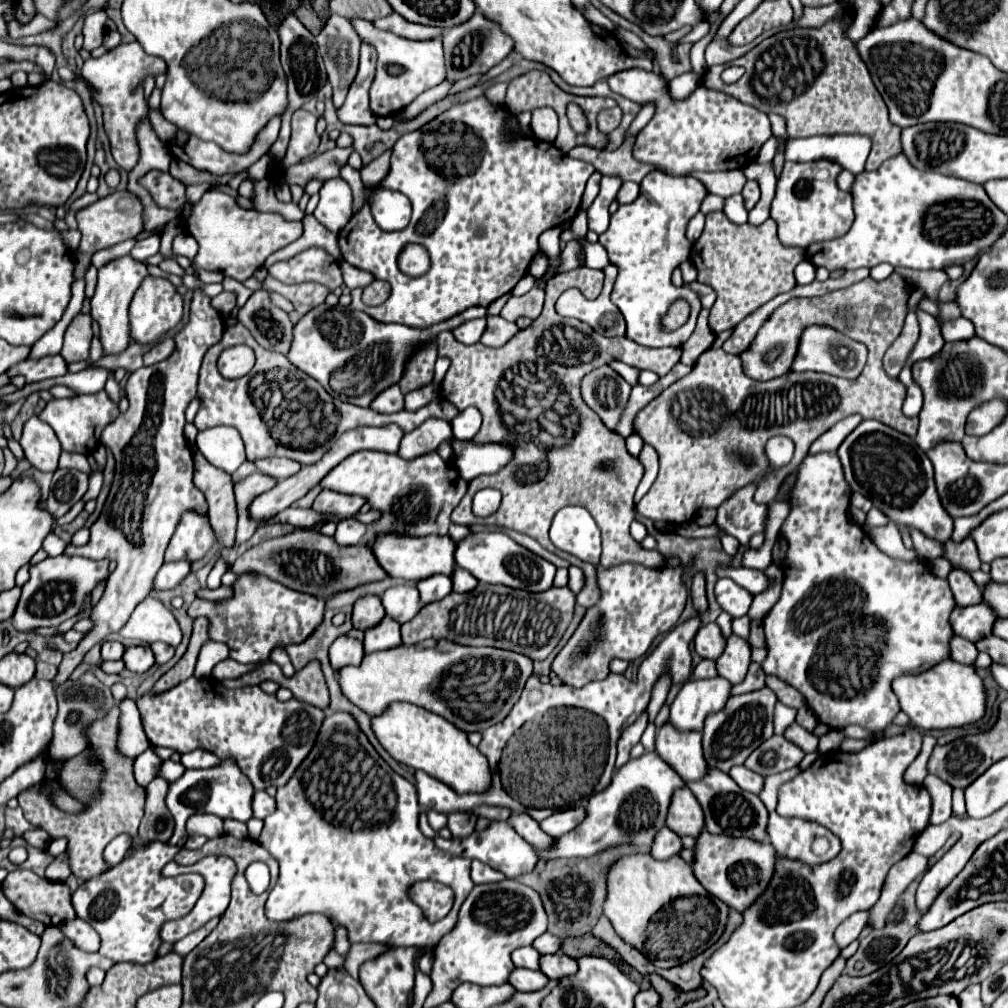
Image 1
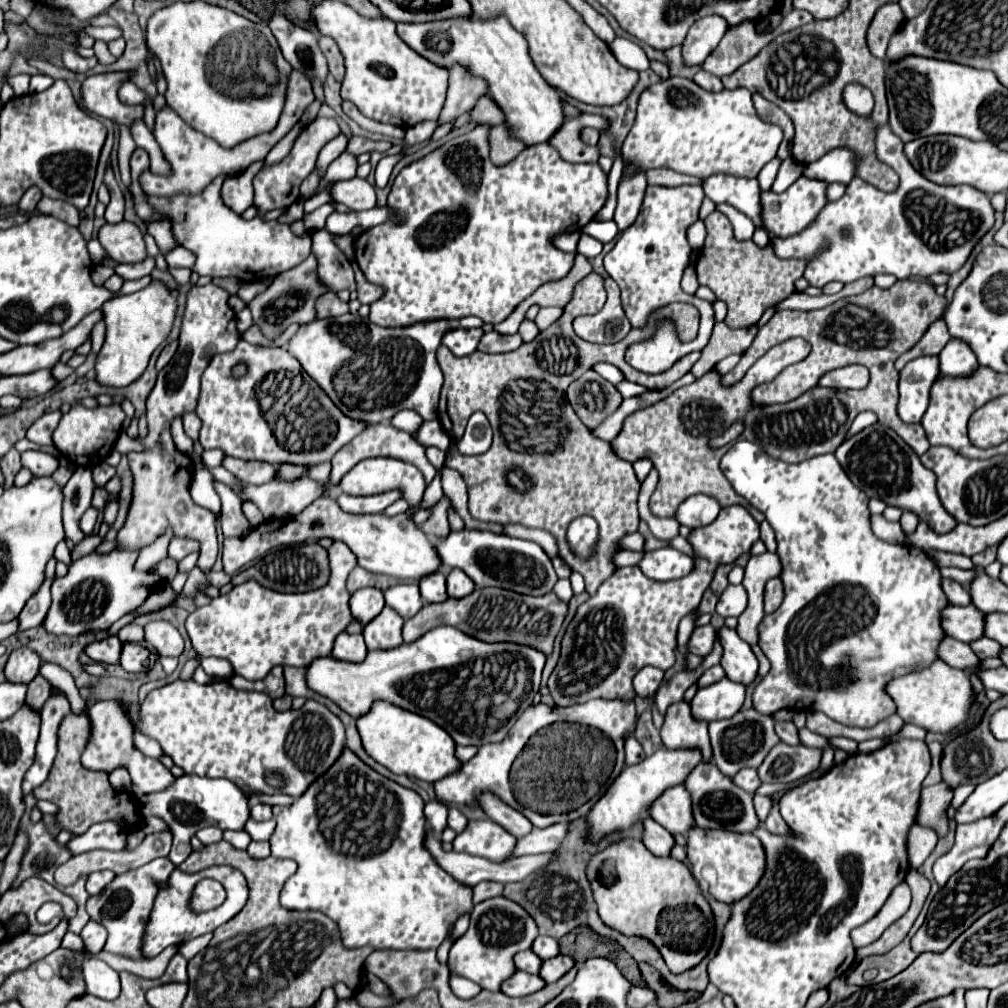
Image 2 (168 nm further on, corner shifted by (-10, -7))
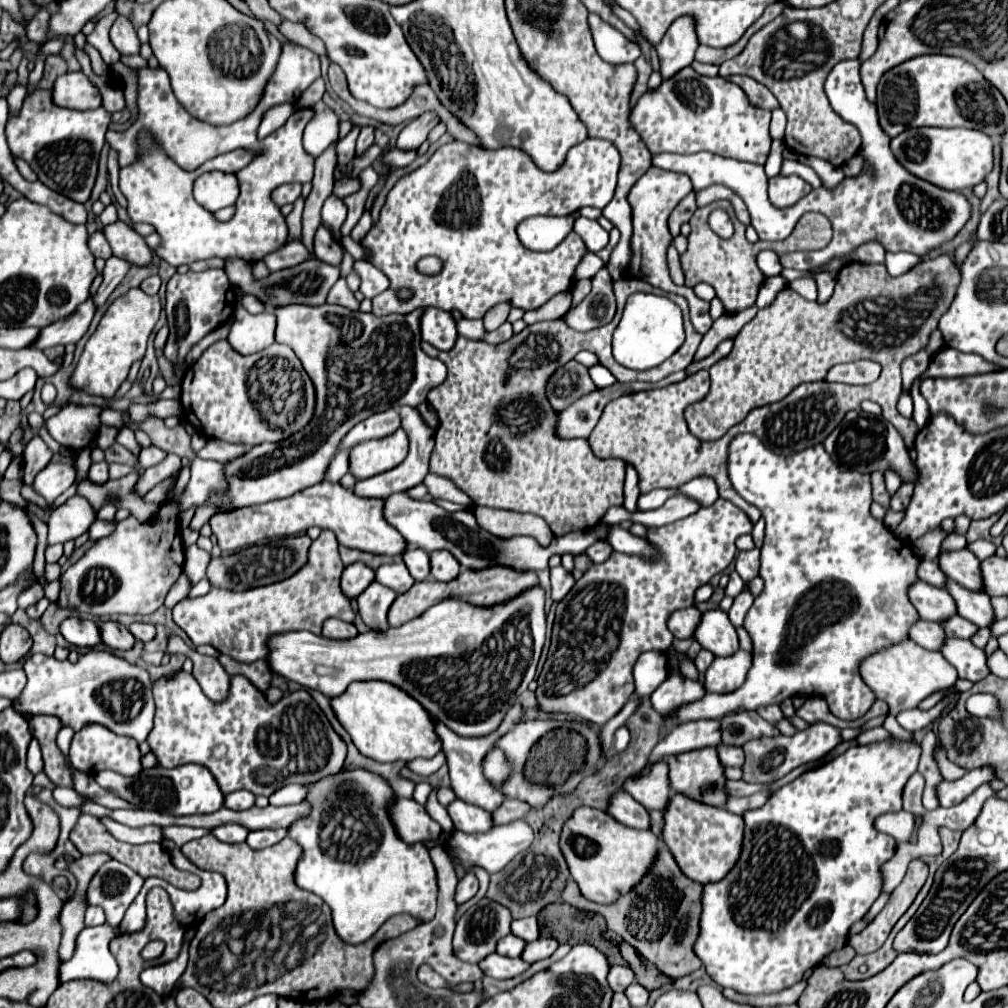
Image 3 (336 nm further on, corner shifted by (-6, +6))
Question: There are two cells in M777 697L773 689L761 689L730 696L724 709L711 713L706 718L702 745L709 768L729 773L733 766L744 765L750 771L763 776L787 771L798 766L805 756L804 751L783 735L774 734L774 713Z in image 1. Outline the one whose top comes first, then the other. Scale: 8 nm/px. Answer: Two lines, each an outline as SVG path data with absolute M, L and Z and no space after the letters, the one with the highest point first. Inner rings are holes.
M764 686L761 689L730 696L724 709L711 713L706 718L702 745L706 763L709 768L729 773L733 766L744 764L747 757L763 741L774 735L774 713L777 697L773 689Z
M774 734L754 749L747 757L744 766L750 771L763 776L787 771L798 766L805 756L804 751L783 735Z

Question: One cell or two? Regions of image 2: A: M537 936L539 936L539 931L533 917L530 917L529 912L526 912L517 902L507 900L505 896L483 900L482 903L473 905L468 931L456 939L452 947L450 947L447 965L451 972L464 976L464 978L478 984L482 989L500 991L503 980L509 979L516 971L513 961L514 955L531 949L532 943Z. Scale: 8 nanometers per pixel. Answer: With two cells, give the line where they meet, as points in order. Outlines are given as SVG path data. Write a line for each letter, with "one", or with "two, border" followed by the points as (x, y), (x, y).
A: one

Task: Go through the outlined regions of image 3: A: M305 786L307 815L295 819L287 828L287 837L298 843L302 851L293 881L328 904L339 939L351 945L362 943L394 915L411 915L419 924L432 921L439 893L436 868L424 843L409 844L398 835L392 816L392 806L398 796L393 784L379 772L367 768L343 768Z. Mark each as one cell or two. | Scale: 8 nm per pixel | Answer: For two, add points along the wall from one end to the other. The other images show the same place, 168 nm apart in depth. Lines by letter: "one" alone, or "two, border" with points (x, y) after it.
A: one

